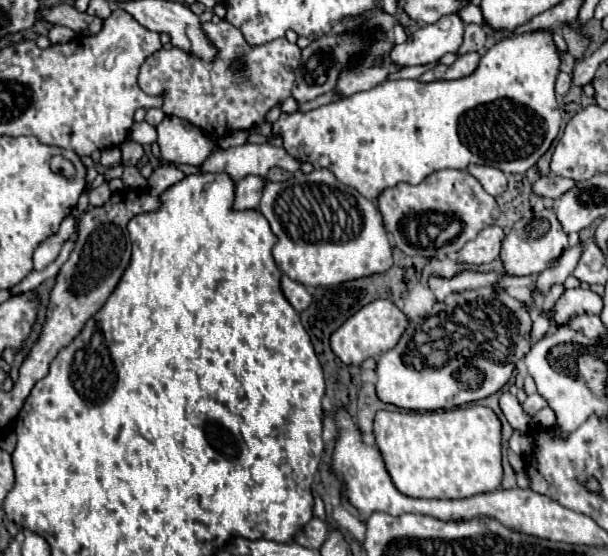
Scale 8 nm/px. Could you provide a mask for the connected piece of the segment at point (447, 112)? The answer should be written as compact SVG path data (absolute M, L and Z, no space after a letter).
M534 31L534 33L524 33L524 35L510 35L510 37L502 39L502 41L498 41L492 49L488 49L482 55L476 71L472 75L468 75L468 77L462 77L462 79L456 79L456 81L432 81L432 83L422 83L422 81L414 81L414 79L398 79L398 81L388 79L388 81L380 83L378 87L374 87L370 91L354 93L350 97L344 97L340 101L322 105L322 107L318 107L314 111L308 111L308 113L300 113L300 111L296 111L292 115L282 113L280 119L274 123L272 131L282 137L284 149L294 159L308 161L308 163L314 165L314 169L326 167L326 169L334 171L334 175L336 175L336 179L340 183L346 183L348 187L354 187L358 193L362 193L370 201L376 201L376 195L386 187L396 187L398 183L418 185L420 181L424 181L434 171L440 171L440 169L460 169L460 171L464 171L470 163L490 165L490 167L496 167L496 169L500 169L504 173L526 173L548 151L548 147L552 145L552 141L556 139L558 129L560 129L560 109L558 109L556 93L554 93L554 81L556 81L556 75L558 75L558 67L560 67L560 59L558 59L556 45L554 45L554 41L550 37L550 31Z

